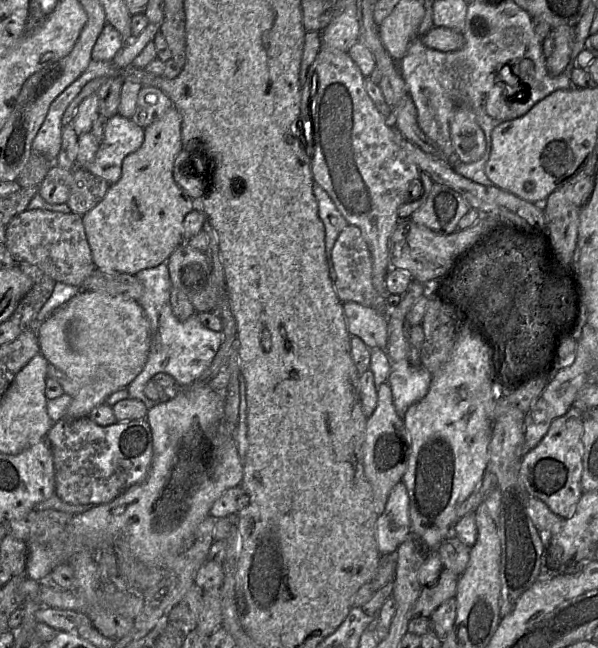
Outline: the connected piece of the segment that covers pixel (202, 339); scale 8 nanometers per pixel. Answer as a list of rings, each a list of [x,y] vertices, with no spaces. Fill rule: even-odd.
[[[167,263],[140,270],[135,274],[143,287],[143,293],[138,299],[149,321],[151,330],[150,348],[147,360],[141,372],[128,385],[129,398],[142,401],[147,410],[151,407],[175,397],[178,387],[168,387],[159,400],[146,397],[144,390],[148,381],[158,373],[171,375],[178,385],[189,385],[197,380],[209,368],[223,341],[223,332],[205,328],[197,316],[193,314],[187,320],[180,321],[173,314],[170,296],[172,285]]]

